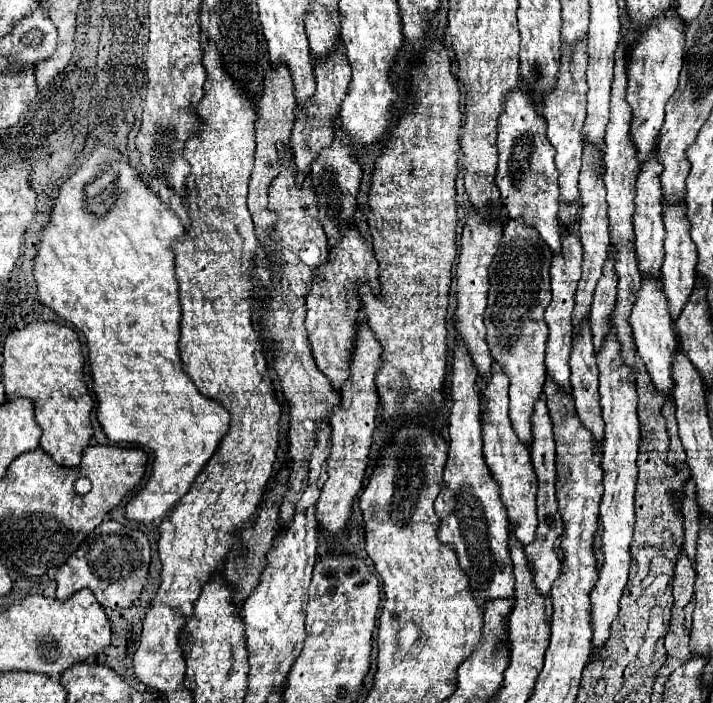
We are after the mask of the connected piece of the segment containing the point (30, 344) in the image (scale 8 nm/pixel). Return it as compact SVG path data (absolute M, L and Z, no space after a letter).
M55 322L29 324L7 336L3 346L3 384L9 400L29 396L35 406L35 420L43 430L41 448L61 466L79 466L81 452L91 440L93 398L87 392L83 374L83 352L79 336Z

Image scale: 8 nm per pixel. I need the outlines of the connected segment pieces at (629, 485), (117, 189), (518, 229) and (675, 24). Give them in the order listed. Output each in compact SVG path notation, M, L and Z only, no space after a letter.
M609 332L601 352L597 354L597 366L599 366L599 394L601 394L601 408L603 408L603 420L605 420L605 440L601 448L601 468L605 472L603 478L603 496L599 504L599 518L601 518L601 540L603 540L603 566L599 568L597 584L591 590L591 656L597 656L601 652L603 644L609 638L611 622L615 620L619 612L619 598L623 596L623 588L627 584L631 556L629 556L629 544L633 538L633 496L635 496L635 484L637 484L637 454L639 454L639 420L637 420L637 392L635 392L635 380L633 370L621 362L619 356L619 344L615 340L615 334Z
M97 144L89 160L59 188L57 206L41 232L41 246L35 258L39 300L87 336L93 390L99 400L97 420L103 432L113 442L129 442L153 450L153 474L125 506L127 520L139 524L161 522L175 508L217 450L231 420L231 414L219 402L197 390L181 364L181 304L171 244L183 240L183 234L185 230L175 212L141 182L133 166L121 160L119 150L111 144Z
M515 218L505 224L501 244L489 268L489 304L485 310L487 346L491 358L509 376L509 418L517 438L531 448L531 414L543 394L545 384L545 342L547 324L543 312L551 302L549 266L551 250L535 228L527 228Z
M669 10L663 18L659 18L651 28L639 36L633 52L631 62L627 68L627 102L633 112L631 120L631 140L637 148L637 160L643 164L657 148L657 134L663 124L665 104L673 96L677 88L677 78L683 64L683 48L685 48L685 28L681 20L677 20L677 12Z

